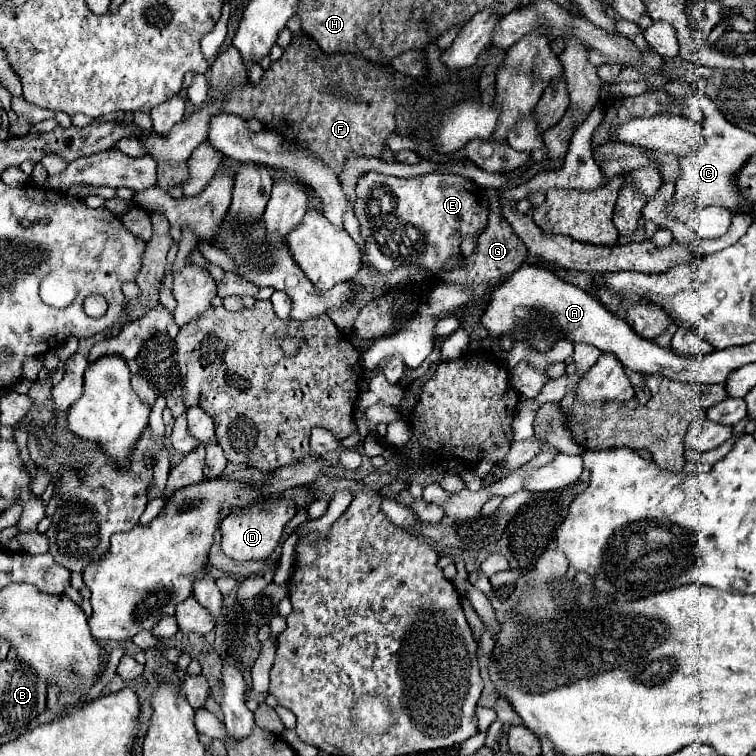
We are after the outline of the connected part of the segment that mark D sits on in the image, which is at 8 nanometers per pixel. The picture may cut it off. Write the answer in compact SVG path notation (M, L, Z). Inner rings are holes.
M276 497L276 499L266 499L266 503L252 507L246 515L236 515L230 513L222 523L220 523L220 533L222 541L220 547L224 555L228 555L234 561L250 561L250 559L268 559L272 551L276 549L284 525L296 515L296 505L288 497Z

